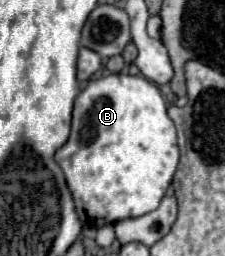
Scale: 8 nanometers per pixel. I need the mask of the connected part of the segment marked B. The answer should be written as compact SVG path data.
M125 72L91 80L75 100L71 136L65 146L55 152L55 162L61 166L67 178L67 186L73 194L83 226L103 228L107 224L143 216L155 210L165 196L179 162L175 126L167 116L167 106L159 86L143 76L131 76Z

